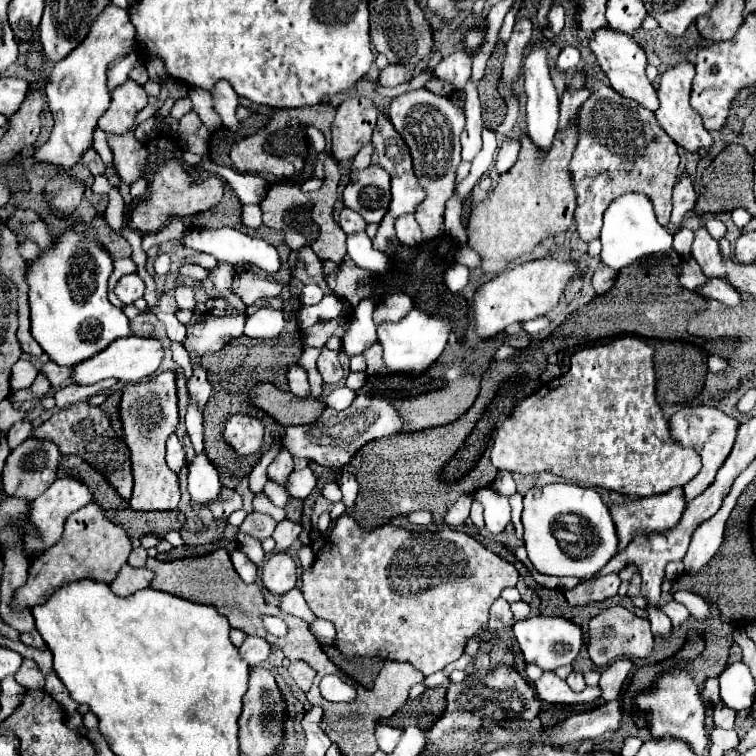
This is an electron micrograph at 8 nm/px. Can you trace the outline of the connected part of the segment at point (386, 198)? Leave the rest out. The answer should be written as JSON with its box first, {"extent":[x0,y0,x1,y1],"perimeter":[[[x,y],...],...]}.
{"extent":[344,165,390,223],"perimeter":[[[370,165],[366,169],[352,171],[350,183],[344,189],[344,205],[358,211],[368,223],[380,223],[390,205],[390,175],[378,165]]]}

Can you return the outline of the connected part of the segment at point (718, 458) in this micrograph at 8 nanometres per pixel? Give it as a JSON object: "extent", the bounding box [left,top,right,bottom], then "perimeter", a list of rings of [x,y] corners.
{"extent":[670,405,740,501],"perimeter":[[[686,405],[686,407],[682,407],[680,411],[674,413],[674,417],[670,419],[672,437],[678,439],[684,447],[694,449],[694,451],[700,455],[700,459],[702,459],[702,469],[700,469],[700,473],[698,473],[694,479],[690,479],[690,481],[682,487],[686,501],[692,501],[692,499],[698,497],[708,485],[714,483],[714,477],[716,477],[720,465],[726,461],[726,457],[728,457],[730,451],[732,451],[732,445],[734,445],[738,427],[740,427],[740,423],[738,423],[734,417],[722,413],[722,411],[716,409],[716,407],[708,407],[708,405]]]}

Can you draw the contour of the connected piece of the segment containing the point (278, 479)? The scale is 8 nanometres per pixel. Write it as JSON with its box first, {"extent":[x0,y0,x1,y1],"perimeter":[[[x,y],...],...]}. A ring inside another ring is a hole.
{"extent":[266,449,294,489],"perimeter":[[[280,449],[280,453],[276,455],[276,459],[266,469],[268,479],[274,481],[274,483],[278,483],[278,485],[282,485],[284,489],[288,485],[288,477],[290,477],[292,471],[294,471],[294,467],[292,467],[292,455],[288,453],[288,449]]]}

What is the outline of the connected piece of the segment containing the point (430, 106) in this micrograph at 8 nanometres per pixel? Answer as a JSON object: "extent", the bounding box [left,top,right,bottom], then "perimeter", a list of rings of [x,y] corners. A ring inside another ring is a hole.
{"extent":[388,89,466,239],"perimeter":[[[418,89],[394,97],[388,107],[388,117],[410,147],[416,177],[428,193],[414,215],[422,227],[424,239],[432,239],[444,231],[444,207],[456,187],[456,167],[460,163],[460,133],[464,131],[466,123],[464,111],[456,107],[448,97],[434,95],[428,89]]]}

